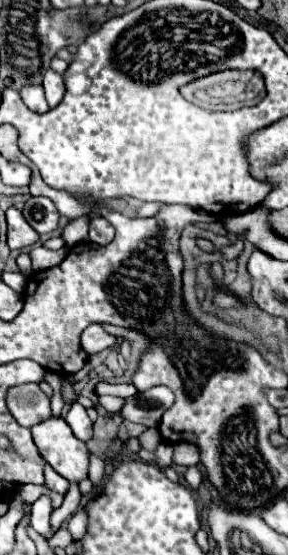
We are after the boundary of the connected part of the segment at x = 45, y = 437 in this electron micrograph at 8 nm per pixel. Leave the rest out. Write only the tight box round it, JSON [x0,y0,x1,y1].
[31,416,89,482]

